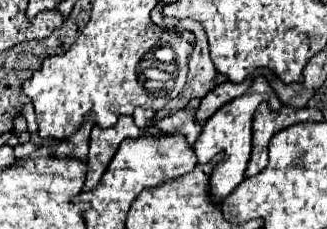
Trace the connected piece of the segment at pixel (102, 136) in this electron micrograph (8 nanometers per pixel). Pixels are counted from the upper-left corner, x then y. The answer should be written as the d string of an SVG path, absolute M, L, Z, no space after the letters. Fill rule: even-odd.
M119 117L117 125L109 129L93 127L91 141L89 141L89 155L87 155L87 179L85 179L83 191L91 191L99 183L109 161L117 153L121 141L127 137L139 137L139 135L141 135L141 129L135 125L133 117Z

